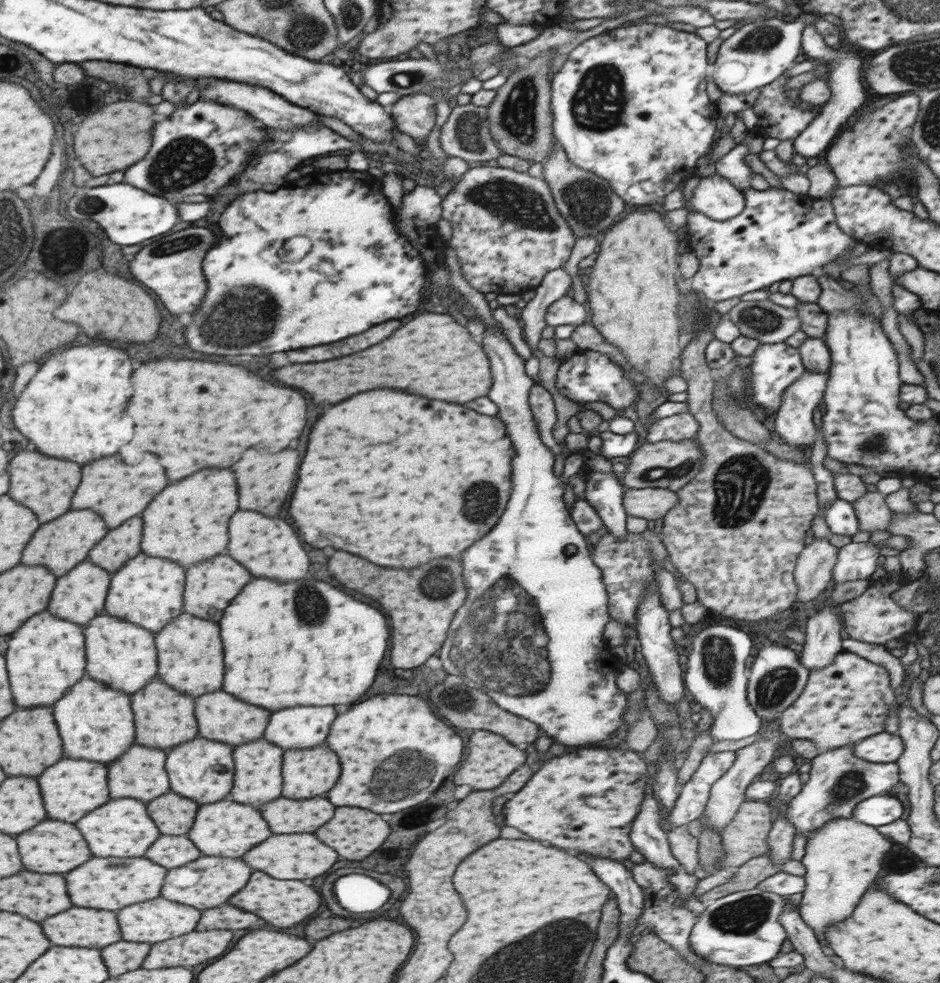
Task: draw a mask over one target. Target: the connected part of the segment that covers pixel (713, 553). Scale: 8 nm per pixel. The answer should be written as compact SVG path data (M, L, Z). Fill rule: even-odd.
M705 319L699 320L697 334L681 352L677 366L687 380L689 413L699 424L697 442L703 450L702 469L686 486L677 491L679 501L659 521L658 534L668 551L677 575L693 584L697 601L710 612L737 620L762 620L772 615L781 617L796 606L797 584L793 577L799 554L806 547L806 532L818 512L816 481L811 468L779 460L758 445L735 438L718 420L713 410L712 370L707 365L705 350L714 328Z

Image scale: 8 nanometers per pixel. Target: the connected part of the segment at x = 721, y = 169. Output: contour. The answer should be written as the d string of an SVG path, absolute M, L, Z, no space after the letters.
M740 143L714 163L714 171L727 178L737 189L750 189L750 179L755 172L746 163L746 155L750 153L746 144Z

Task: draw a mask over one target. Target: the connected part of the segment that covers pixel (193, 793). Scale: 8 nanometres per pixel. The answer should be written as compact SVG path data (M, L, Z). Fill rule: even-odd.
M198 734L193 740L175 746L167 752L167 768L172 790L180 796L202 804L212 804L228 798L233 790L236 762L232 762L232 746L208 740Z

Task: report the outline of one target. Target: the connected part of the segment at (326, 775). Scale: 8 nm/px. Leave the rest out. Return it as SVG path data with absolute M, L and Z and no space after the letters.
M326 741L314 748L303 748L283 751L283 791L281 794L292 800L304 800L314 796L326 796L328 790L332 790L341 775L341 764L338 755L326 746Z

